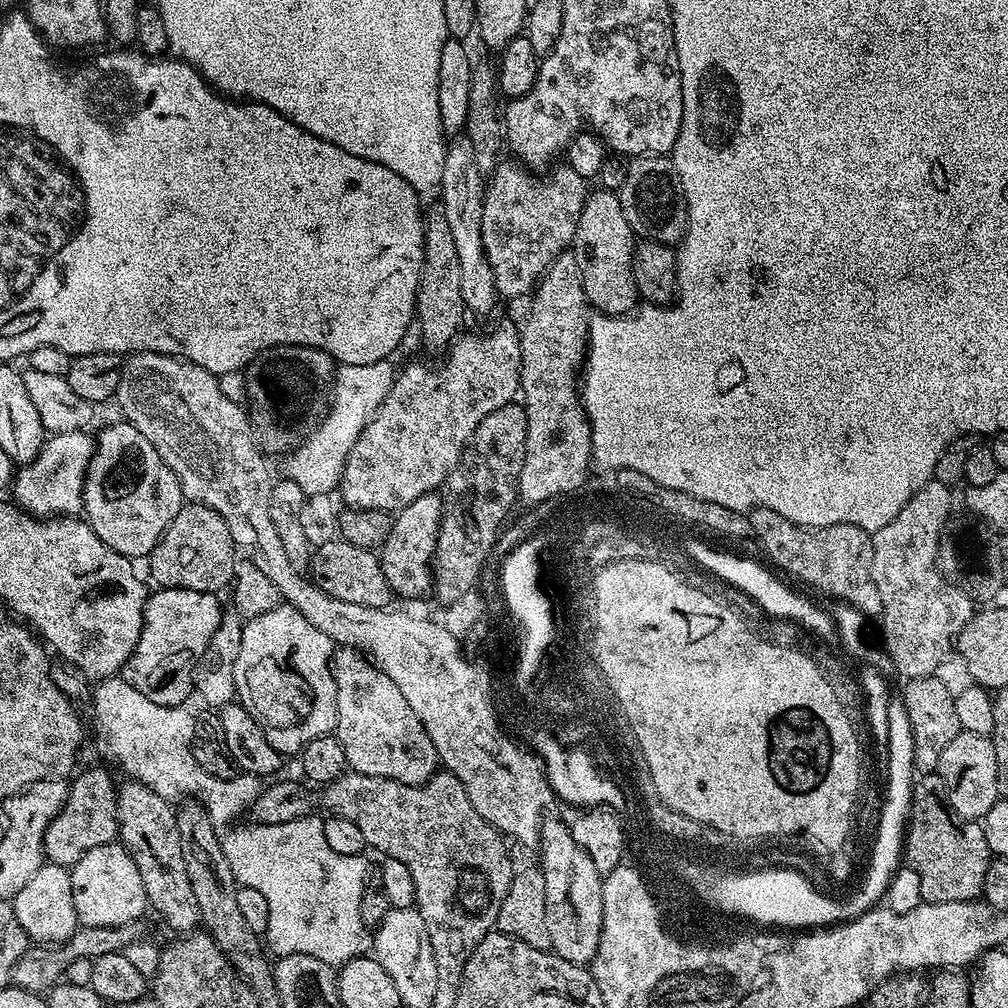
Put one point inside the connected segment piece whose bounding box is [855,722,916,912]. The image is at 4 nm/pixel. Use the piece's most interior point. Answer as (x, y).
(897, 795)

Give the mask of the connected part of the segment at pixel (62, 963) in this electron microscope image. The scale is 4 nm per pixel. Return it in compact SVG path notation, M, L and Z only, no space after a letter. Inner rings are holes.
M123 924L122 926L94 926L93 928L77 927L76 933L64 944L53 944L51 946L30 946L18 962L14 962L12 970L11 987L30 990L31 992L47 993L49 988L64 980L64 971L74 958L90 958L97 960L102 954L114 954L123 952L130 942L134 942L141 935L141 925Z

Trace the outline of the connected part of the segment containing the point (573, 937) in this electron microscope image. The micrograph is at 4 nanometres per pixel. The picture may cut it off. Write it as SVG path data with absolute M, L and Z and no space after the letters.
M547 819L541 828L539 847L542 850L540 869L546 881L546 927L550 933L551 949L567 961L587 965L597 953L601 940L603 873L574 840L571 827L566 822Z

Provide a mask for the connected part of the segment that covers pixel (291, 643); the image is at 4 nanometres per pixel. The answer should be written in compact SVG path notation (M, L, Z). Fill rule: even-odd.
M282 602L274 610L270 610L261 616L251 617L245 623L244 629L242 630L242 646L238 650L238 662L234 662L236 700L264 727L266 738L285 757L292 755L292 757L295 757L297 754L303 752L305 746L310 742L314 742L314 738L322 738L323 736L329 735L336 727L336 683L334 682L334 674L332 673L333 655L334 645L332 639L326 634L322 634L322 630L317 630L311 622L308 622L298 610L294 610L289 604Z

